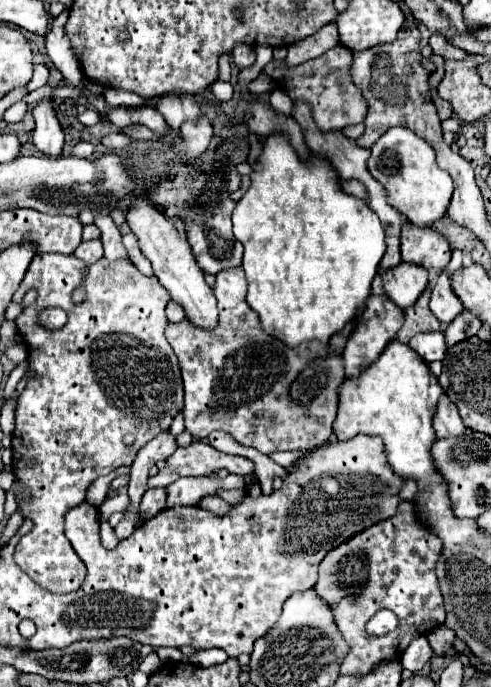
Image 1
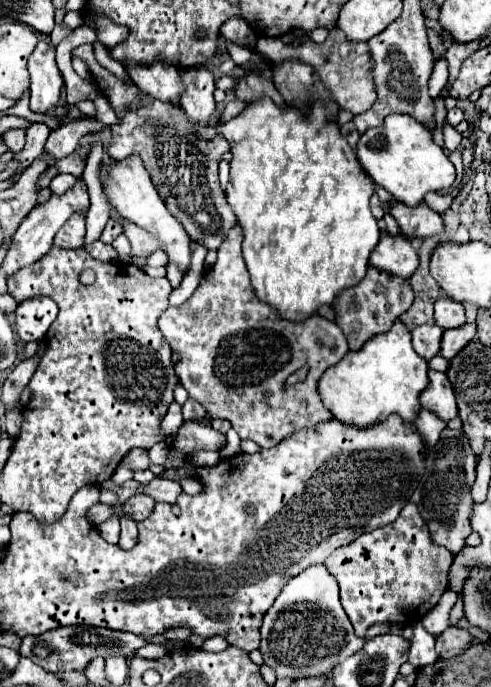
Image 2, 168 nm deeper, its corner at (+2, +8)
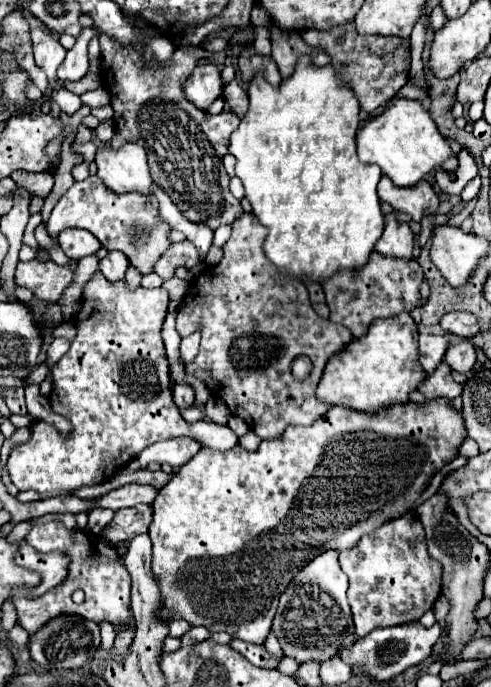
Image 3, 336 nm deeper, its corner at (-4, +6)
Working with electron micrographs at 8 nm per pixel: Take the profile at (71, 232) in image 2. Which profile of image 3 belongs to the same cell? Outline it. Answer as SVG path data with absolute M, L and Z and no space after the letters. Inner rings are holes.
M64 230L59 234L58 242L70 260L82 260L84 256L96 254L100 248L98 238L86 230Z

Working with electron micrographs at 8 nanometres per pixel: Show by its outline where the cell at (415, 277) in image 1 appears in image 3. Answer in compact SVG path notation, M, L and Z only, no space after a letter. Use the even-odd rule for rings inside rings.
M394 212L394 214L386 216L384 234L380 236L374 250L384 254L384 256L410 260L412 258L412 240L414 240L414 234L412 234L410 226L398 222L396 212Z

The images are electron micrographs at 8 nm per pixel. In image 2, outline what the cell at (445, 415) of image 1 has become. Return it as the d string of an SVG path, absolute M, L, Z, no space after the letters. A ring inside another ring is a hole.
M430 370L430 386L420 394L420 402L426 410L434 412L440 420L448 422L458 416L458 406L454 398L454 390L444 372Z

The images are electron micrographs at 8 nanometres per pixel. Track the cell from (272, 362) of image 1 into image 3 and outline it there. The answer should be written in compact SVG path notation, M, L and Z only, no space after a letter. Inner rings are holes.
M242 214L232 224L232 234L224 244L222 262L218 266L206 266L198 274L200 278L192 280L178 310L176 330L180 336L190 336L200 326L202 332L200 352L186 364L186 372L204 380L212 396L222 398L228 410L240 416L260 438L278 438L288 424L308 426L326 414L328 406L316 398L314 390L328 358L342 350L352 340L352 334L342 324L322 320L312 310L306 286L300 280L282 280L282 276L278 276L278 268L274 268L262 252L264 240L266 228L254 214ZM302 354L312 360L312 372L306 380L296 380L290 374L290 364Z

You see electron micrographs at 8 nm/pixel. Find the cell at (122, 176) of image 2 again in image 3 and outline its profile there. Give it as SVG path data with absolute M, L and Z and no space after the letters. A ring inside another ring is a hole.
M124 144L122 148L100 146L94 158L100 180L114 192L140 192L152 198L152 178L146 164L146 150L138 144Z

